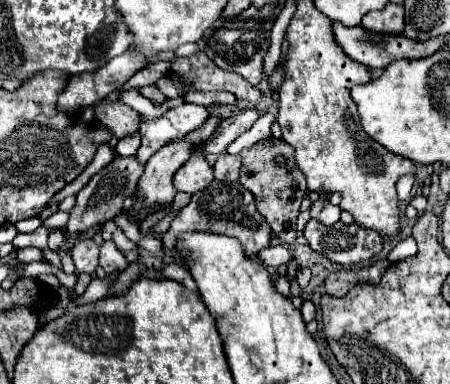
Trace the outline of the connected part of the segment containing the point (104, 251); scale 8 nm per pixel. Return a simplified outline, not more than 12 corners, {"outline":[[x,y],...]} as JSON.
{"outline":[[112,242],[100,246],[106,274],[124,272],[128,262]]}

